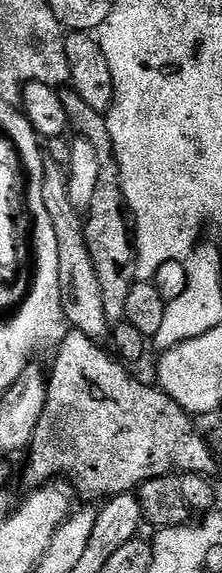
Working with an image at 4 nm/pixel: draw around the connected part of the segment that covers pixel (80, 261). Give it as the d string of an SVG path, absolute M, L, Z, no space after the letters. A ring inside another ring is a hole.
M46 158L42 161L42 193L44 194L44 210L48 210L48 218L52 218L52 230L56 230L56 246L60 258L58 271L58 298L60 312L66 315L69 327L75 332L82 332L88 338L102 342L108 336L108 321L104 314L104 300L100 290L100 278L96 278L96 266L92 262L92 254L88 254L86 245L86 229L83 217L76 206L72 206L72 198L68 198L67 169Z

